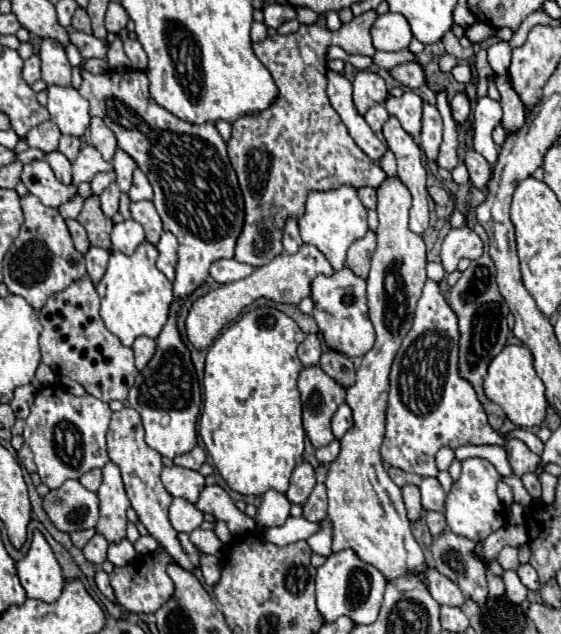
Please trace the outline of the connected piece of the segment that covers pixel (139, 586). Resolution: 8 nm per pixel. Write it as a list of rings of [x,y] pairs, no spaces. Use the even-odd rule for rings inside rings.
[[[157,548],[151,554],[143,554],[137,556],[137,560],[129,562],[123,568],[115,568],[109,578],[111,578],[111,586],[115,590],[117,596],[117,604],[123,606],[129,612],[137,612],[137,614],[149,614],[149,612],[157,612],[171,596],[173,596],[173,580],[167,574],[167,566],[173,564],[173,558],[165,552],[165,548]]]

